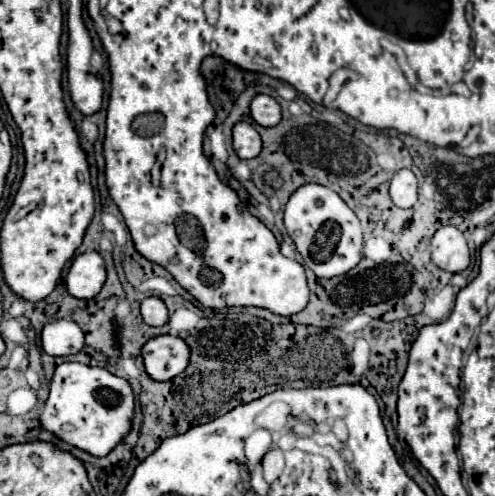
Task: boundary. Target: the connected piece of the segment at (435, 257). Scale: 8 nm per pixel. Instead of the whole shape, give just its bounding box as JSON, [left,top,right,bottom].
[430,226,470,272]

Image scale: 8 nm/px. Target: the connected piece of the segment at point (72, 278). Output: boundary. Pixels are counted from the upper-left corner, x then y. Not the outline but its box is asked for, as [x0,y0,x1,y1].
[66,252,106,300]

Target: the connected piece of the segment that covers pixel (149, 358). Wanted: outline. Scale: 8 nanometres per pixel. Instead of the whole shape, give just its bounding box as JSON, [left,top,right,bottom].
[142,334,190,380]

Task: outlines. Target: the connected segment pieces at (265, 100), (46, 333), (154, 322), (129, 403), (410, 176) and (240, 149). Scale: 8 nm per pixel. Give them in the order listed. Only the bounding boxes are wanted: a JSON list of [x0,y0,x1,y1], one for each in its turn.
[[250,94,282,126],[42,320,84,356],[140,296,168,326],[40,362,134,456],[390,168,416,208],[232,122,262,158]]

